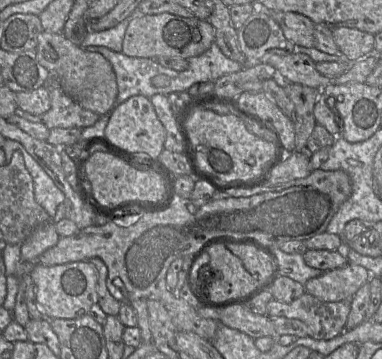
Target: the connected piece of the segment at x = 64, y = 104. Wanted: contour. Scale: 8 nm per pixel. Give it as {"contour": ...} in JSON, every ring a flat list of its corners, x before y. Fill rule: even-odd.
{"contour":[[51,76,44,85,51,97,51,108,44,114,31,114,21,108,16,114,32,122,42,123,49,129,53,128,86,128,93,126,101,115,83,108,68,96,57,80]]}

